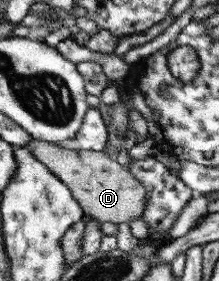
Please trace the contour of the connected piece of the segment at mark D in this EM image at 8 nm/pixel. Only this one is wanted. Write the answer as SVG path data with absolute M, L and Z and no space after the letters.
M32 140L23 147L29 149L39 162L44 162L45 166L69 187L85 215L113 224L129 223L136 218L142 218L148 201L145 187L131 174L129 168L119 164L115 157L104 151L71 150L41 140Z

